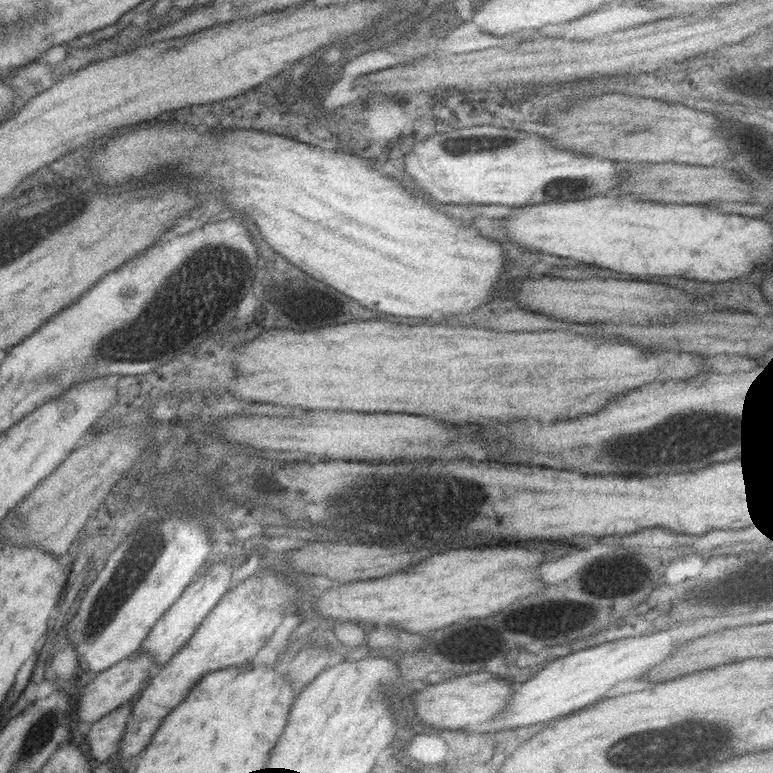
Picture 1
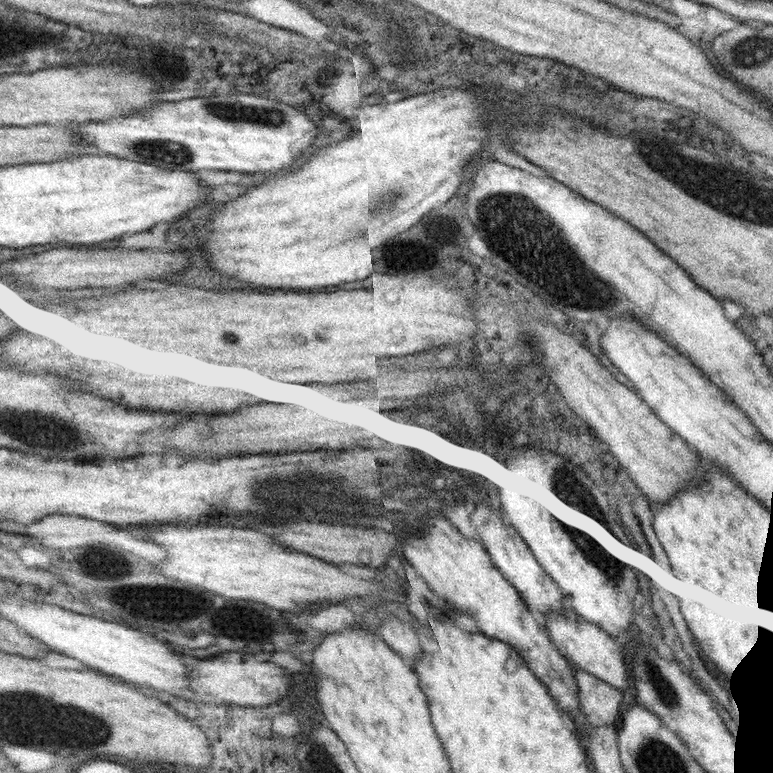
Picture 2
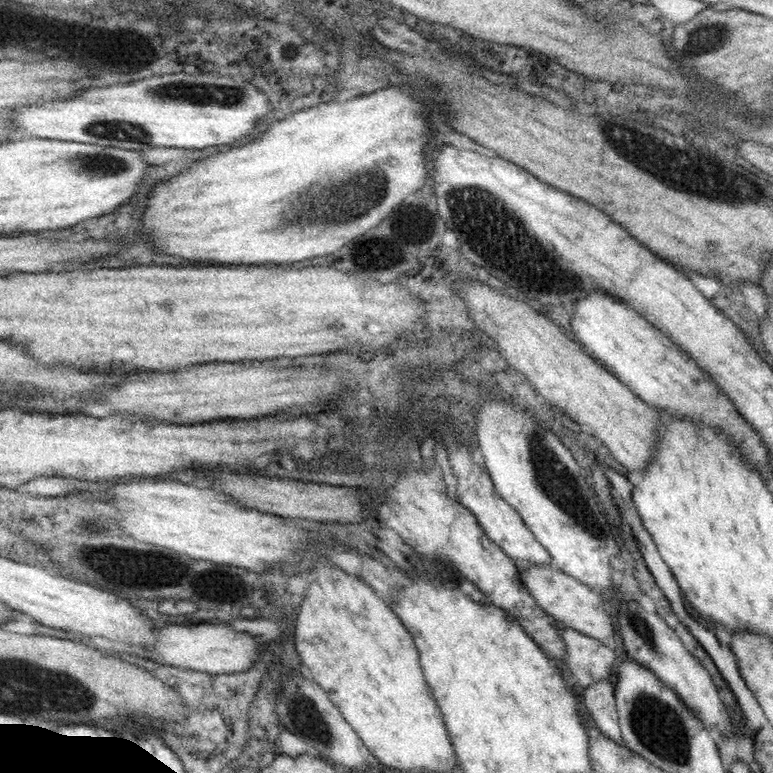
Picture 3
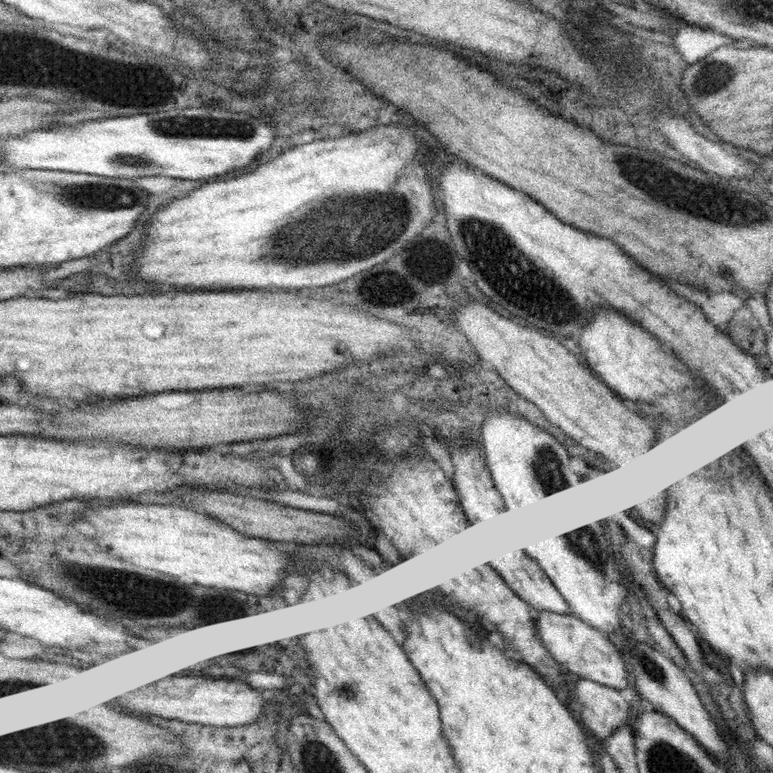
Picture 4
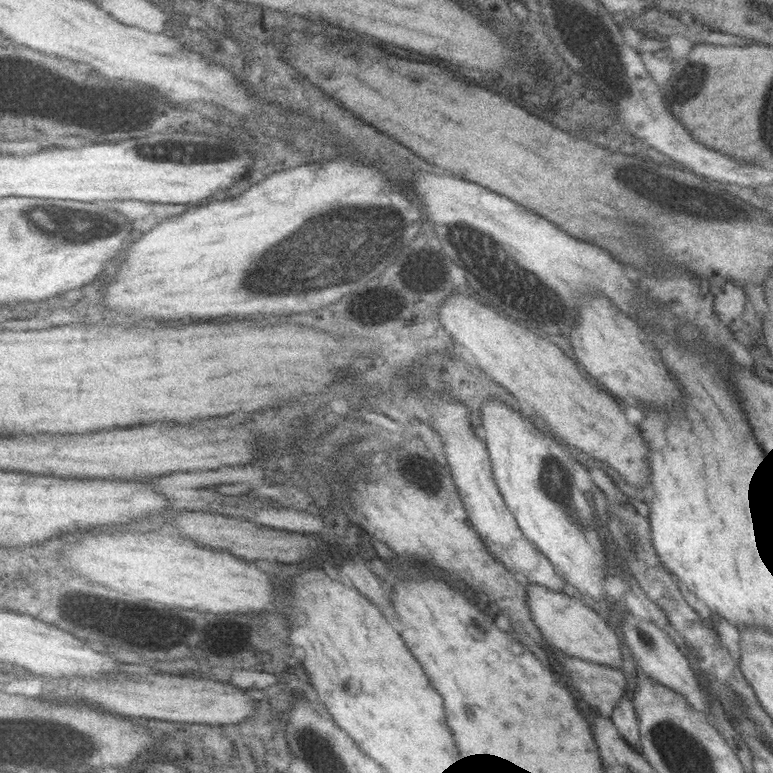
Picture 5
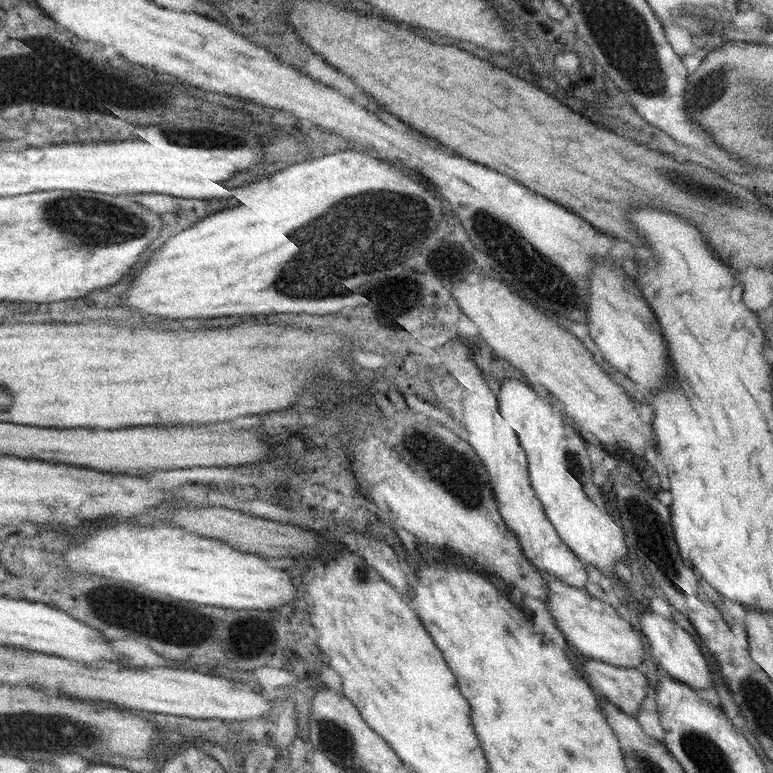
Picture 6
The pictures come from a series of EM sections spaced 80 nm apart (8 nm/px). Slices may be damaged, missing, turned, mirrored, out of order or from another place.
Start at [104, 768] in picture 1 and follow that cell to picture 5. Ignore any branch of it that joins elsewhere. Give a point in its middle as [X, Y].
[623, 717]

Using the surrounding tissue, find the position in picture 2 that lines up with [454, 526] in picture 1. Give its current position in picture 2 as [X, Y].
[269, 509]

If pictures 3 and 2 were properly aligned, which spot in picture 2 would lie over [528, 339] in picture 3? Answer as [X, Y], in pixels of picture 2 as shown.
[550, 349]

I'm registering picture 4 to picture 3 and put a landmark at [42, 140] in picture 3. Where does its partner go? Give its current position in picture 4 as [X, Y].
[60, 171]

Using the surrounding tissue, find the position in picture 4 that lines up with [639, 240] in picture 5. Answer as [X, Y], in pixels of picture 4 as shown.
[642, 234]

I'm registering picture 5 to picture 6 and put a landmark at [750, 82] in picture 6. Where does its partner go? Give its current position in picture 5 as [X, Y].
[719, 85]

